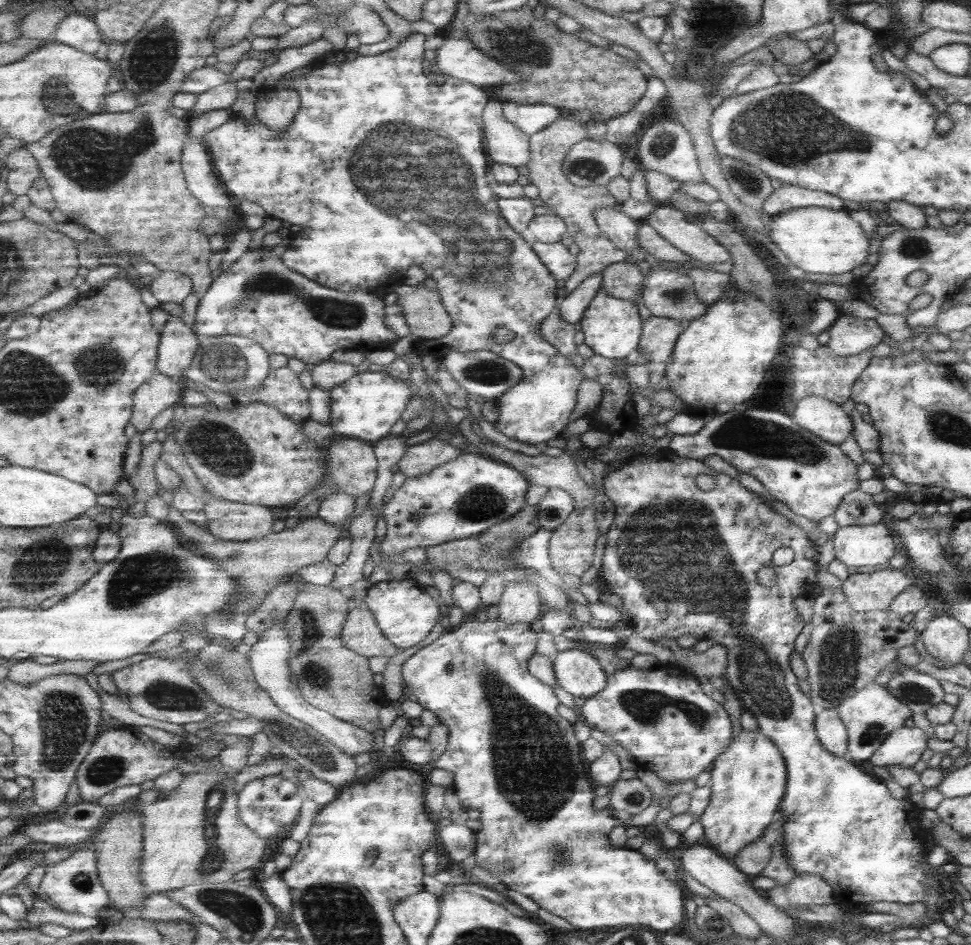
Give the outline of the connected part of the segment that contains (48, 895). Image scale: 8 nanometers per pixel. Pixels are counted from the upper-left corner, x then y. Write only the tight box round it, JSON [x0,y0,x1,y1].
[36,848,113,918]

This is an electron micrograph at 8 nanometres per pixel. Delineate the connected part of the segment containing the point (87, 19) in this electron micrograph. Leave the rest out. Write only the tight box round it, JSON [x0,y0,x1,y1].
[56,12,105,54]

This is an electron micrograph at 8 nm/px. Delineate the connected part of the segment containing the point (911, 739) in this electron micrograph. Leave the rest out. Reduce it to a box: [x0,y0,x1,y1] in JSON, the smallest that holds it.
[869,726,928,768]

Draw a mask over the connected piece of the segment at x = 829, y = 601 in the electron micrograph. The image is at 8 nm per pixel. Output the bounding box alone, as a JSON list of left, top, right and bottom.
[801,588,920,709]

